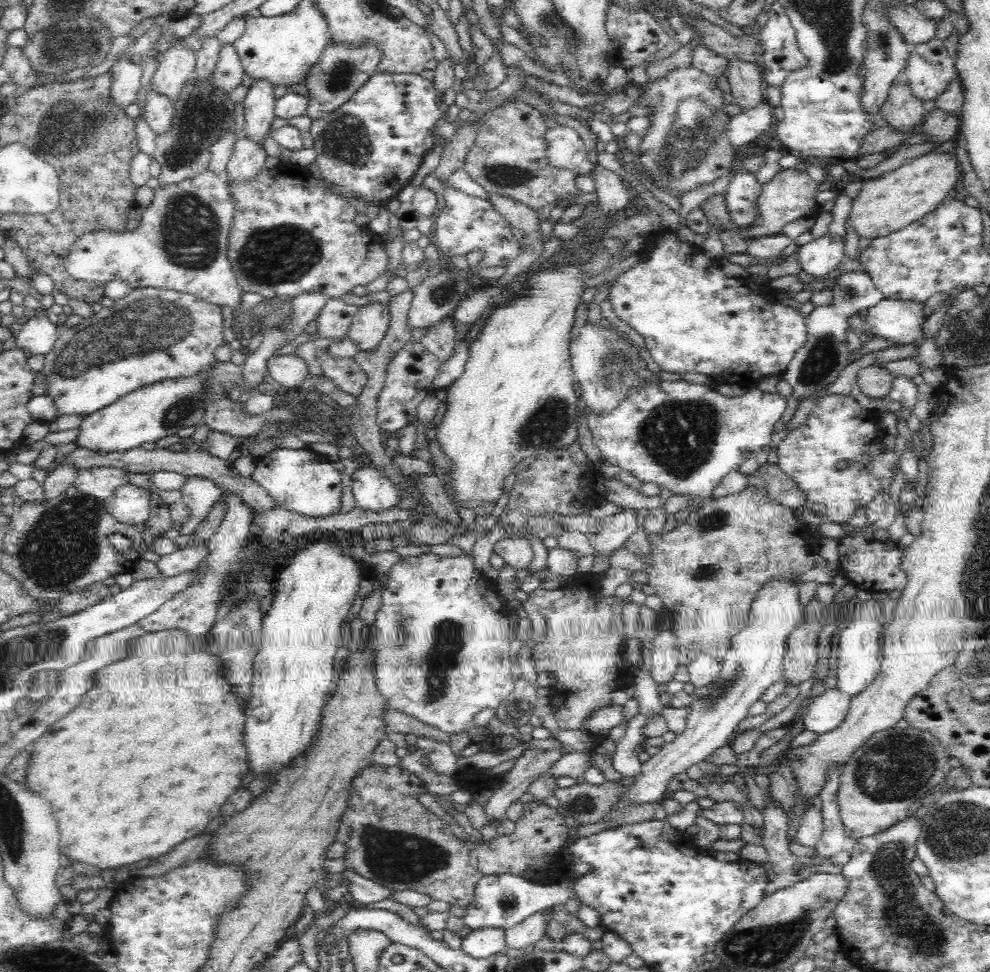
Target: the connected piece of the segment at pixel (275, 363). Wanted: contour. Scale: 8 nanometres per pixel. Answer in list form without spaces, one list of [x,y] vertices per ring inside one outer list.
[[[295,354],[270,357],[267,369],[276,386],[282,386],[297,394],[297,388],[310,376],[308,365]]]

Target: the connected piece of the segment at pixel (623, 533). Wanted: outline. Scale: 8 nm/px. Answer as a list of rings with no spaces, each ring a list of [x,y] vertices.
[[[622,508],[612,518],[606,516],[602,520],[599,533],[589,536],[589,543],[602,556],[612,554],[626,542],[626,538],[630,538],[639,528],[642,528],[640,524],[642,514],[643,512],[634,508]]]

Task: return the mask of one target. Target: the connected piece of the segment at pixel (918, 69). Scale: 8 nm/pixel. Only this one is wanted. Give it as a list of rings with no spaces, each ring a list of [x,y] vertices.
[[[941,40],[912,46],[904,68],[911,91],[922,101],[937,98],[957,72]]]

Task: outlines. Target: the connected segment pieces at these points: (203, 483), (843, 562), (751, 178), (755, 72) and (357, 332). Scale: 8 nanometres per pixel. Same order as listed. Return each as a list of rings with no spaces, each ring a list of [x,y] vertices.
[[[192,475],[182,484],[181,492],[183,496],[181,501],[191,508],[193,515],[180,527],[180,534],[192,534],[224,491],[207,478]]]
[[[851,533],[838,540],[838,570],[849,578],[849,582],[857,589],[868,592],[880,592],[880,590],[904,590],[905,575],[901,568],[903,551],[894,542],[874,541]]]
[[[739,165],[733,166],[734,174],[727,185],[726,203],[732,221],[738,228],[746,228],[758,221],[757,199],[761,185],[756,173],[751,173]]]
[[[732,58],[726,64],[726,76],[738,106],[751,109],[765,98],[762,73],[756,63]]]
[[[384,304],[364,305],[356,312],[349,326],[349,340],[359,350],[368,351],[376,348],[384,338],[390,324],[390,312]]]

